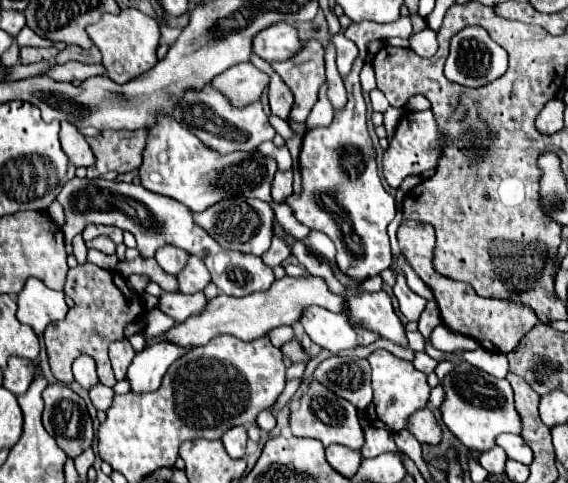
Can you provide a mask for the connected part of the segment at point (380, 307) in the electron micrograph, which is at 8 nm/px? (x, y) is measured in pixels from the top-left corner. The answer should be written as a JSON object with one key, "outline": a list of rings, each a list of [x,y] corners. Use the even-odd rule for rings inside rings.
{"outline":[[[401,17],[395,23],[377,25],[377,23],[351,23],[345,29],[345,37],[351,39],[359,47],[359,57],[353,63],[351,75],[345,79],[347,87],[347,105],[341,113],[335,115],[329,127],[309,129],[303,145],[301,145],[301,177],[303,177],[303,193],[291,195],[289,205],[295,217],[307,225],[309,229],[319,229],[337,247],[337,265],[345,277],[351,279],[351,285],[345,285],[345,293],[349,299],[351,317],[359,329],[375,331],[383,339],[389,339],[401,347],[409,347],[405,337],[405,327],[401,319],[395,315],[391,307],[391,297],[385,291],[379,293],[361,293],[361,285],[387,269],[391,265],[391,247],[387,225],[395,219],[395,197],[385,191],[375,163],[375,149],[371,137],[367,133],[367,117],[365,117],[365,99],[359,83],[359,71],[367,57],[367,45],[379,39],[401,37],[409,39],[411,35],[411,19]]]}

